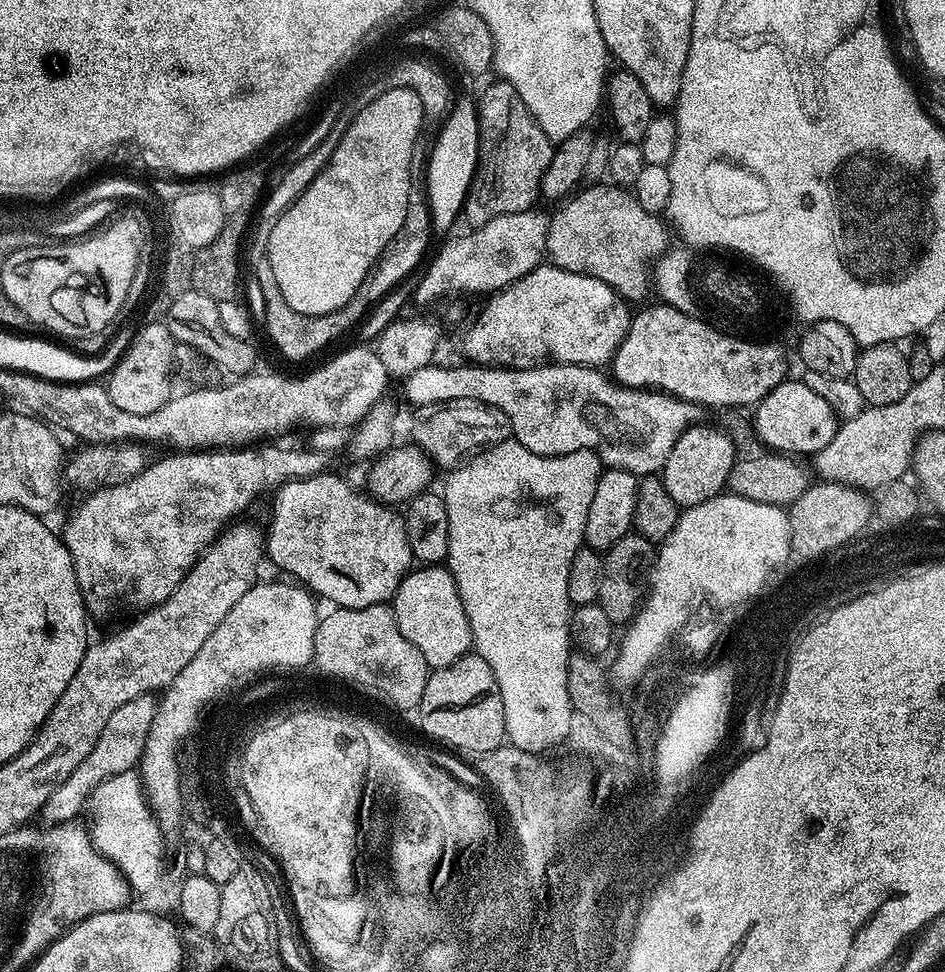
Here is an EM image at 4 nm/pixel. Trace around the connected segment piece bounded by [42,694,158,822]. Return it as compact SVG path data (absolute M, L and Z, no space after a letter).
M152 694L130 698L130 702L122 702L122 706L118 706L118 710L110 714L102 734L98 734L94 750L90 750L90 754L82 758L78 766L74 766L74 774L70 774L70 778L66 778L66 782L62 782L54 790L54 794L50 794L50 798L44 803L42 816L52 822L70 820L79 814L88 800L88 795L91 797L99 784L103 784L112 776L133 771L144 757L146 738L154 722L157 703L157 697Z

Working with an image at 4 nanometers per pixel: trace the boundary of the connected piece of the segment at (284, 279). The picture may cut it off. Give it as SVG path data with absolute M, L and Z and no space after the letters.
M392 88L386 89L376 97L367 101L368 105L361 107L352 120L352 124L346 130L341 141L337 143L337 148L329 162L319 174L313 178L309 186L295 201L288 205L283 213L274 222L273 230L269 233L267 248L267 260L274 270L274 282L278 282L278 290L282 290L282 298L286 298L286 306L290 310L298 310L298 314L310 314L311 316L321 316L330 314L338 310L338 306L346 306L350 302L354 290L362 286L362 278L372 269L372 265L380 259L388 243L395 238L398 230L402 230L402 222L406 218L406 206L410 198L410 160L414 153L414 142L420 137L420 128L424 125L424 107L418 98L418 94L413 88Z

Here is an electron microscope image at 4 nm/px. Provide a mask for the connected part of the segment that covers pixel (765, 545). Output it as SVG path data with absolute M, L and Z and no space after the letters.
M721 494L713 500L681 511L668 537L661 540L664 551L661 552L657 575L664 581L681 579L683 584L680 584L680 587L689 588L699 596L714 597L728 602L742 600L749 593L756 593L770 574L770 570L781 561L785 553L785 536L789 536L790 533L785 509L766 506L762 502L750 502L750 498Z

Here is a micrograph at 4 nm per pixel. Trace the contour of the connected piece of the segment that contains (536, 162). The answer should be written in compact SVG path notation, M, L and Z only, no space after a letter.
M495 82L484 93L478 97L477 107L477 162L473 178L469 183L468 196L465 198L462 216L468 219L473 229L480 228L491 219L500 215L514 214L515 212L527 212L536 203L536 199L541 199L540 183L546 174L546 166L550 166L550 158L554 142L542 134L538 122L526 110L522 98L503 82Z

